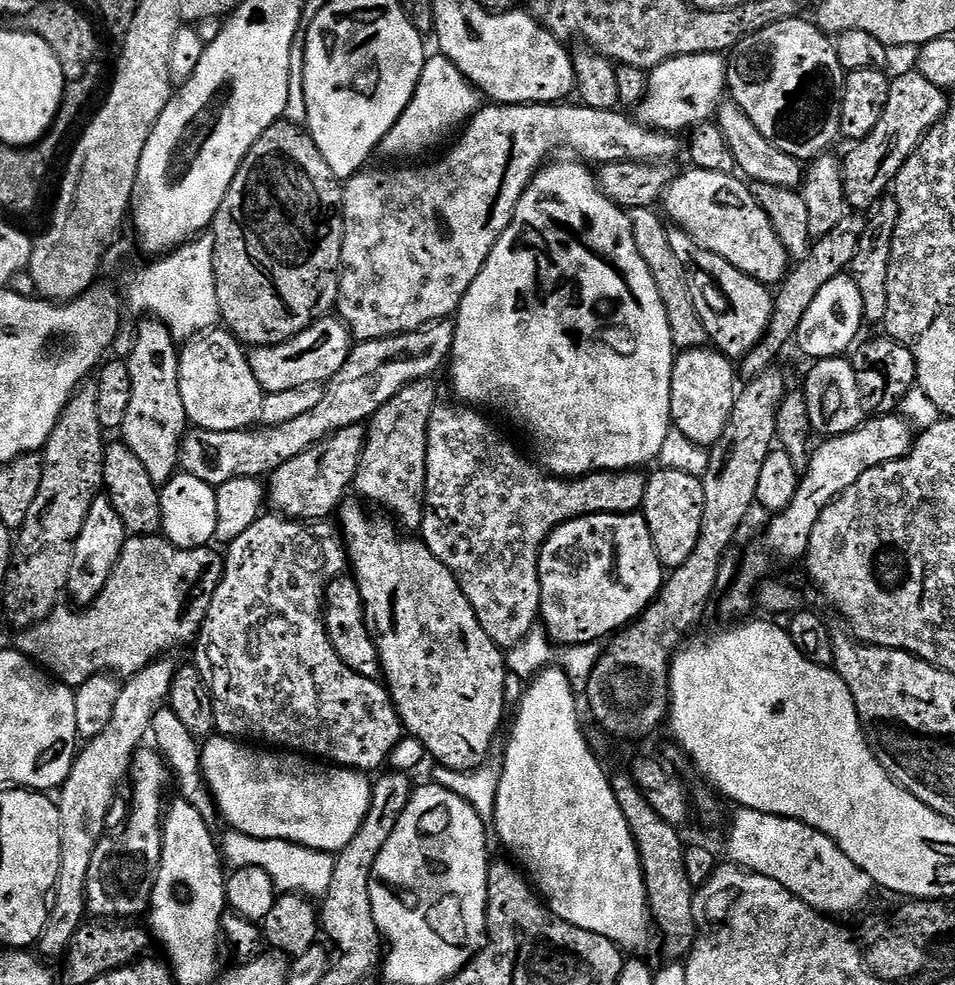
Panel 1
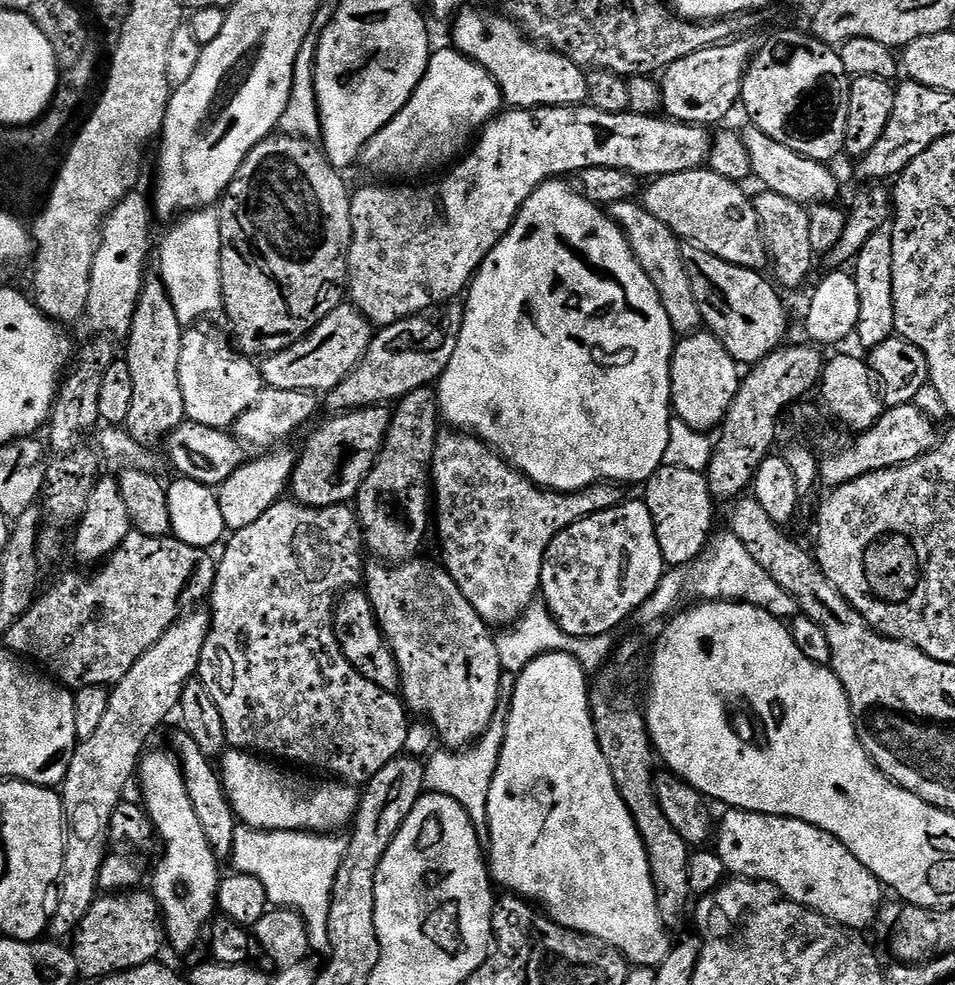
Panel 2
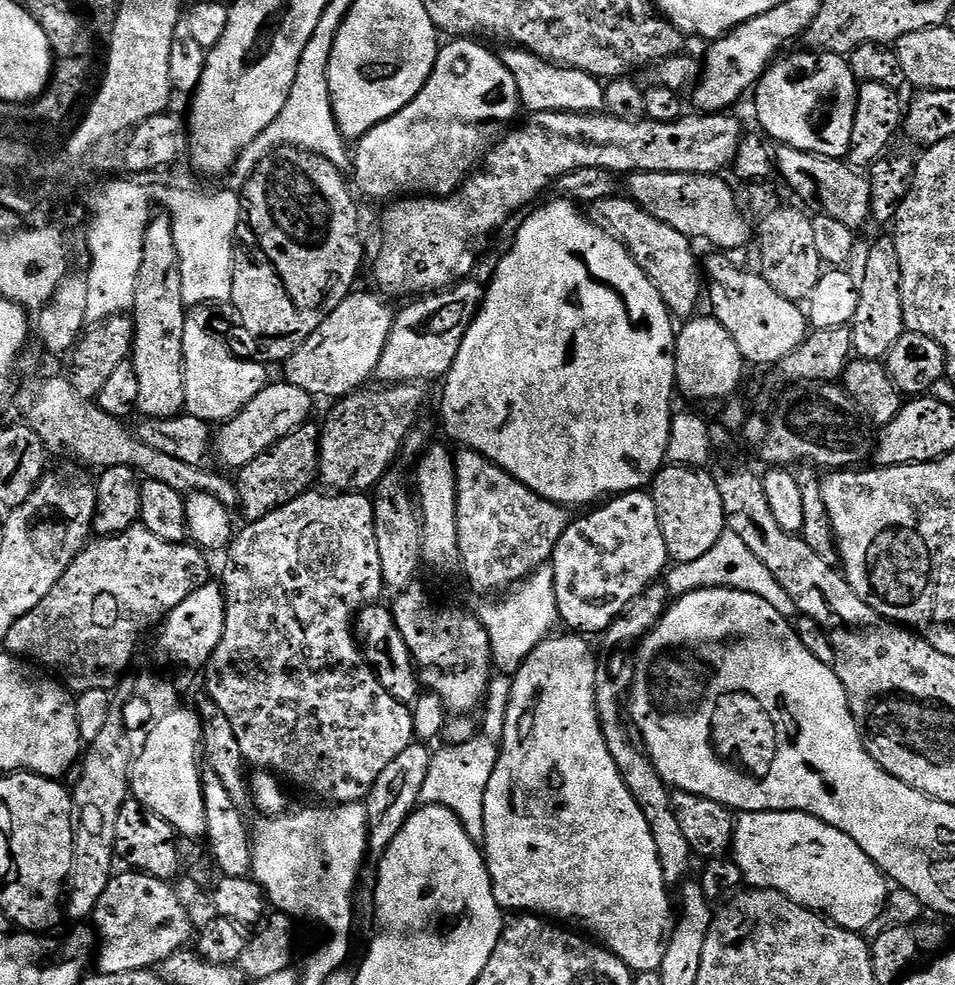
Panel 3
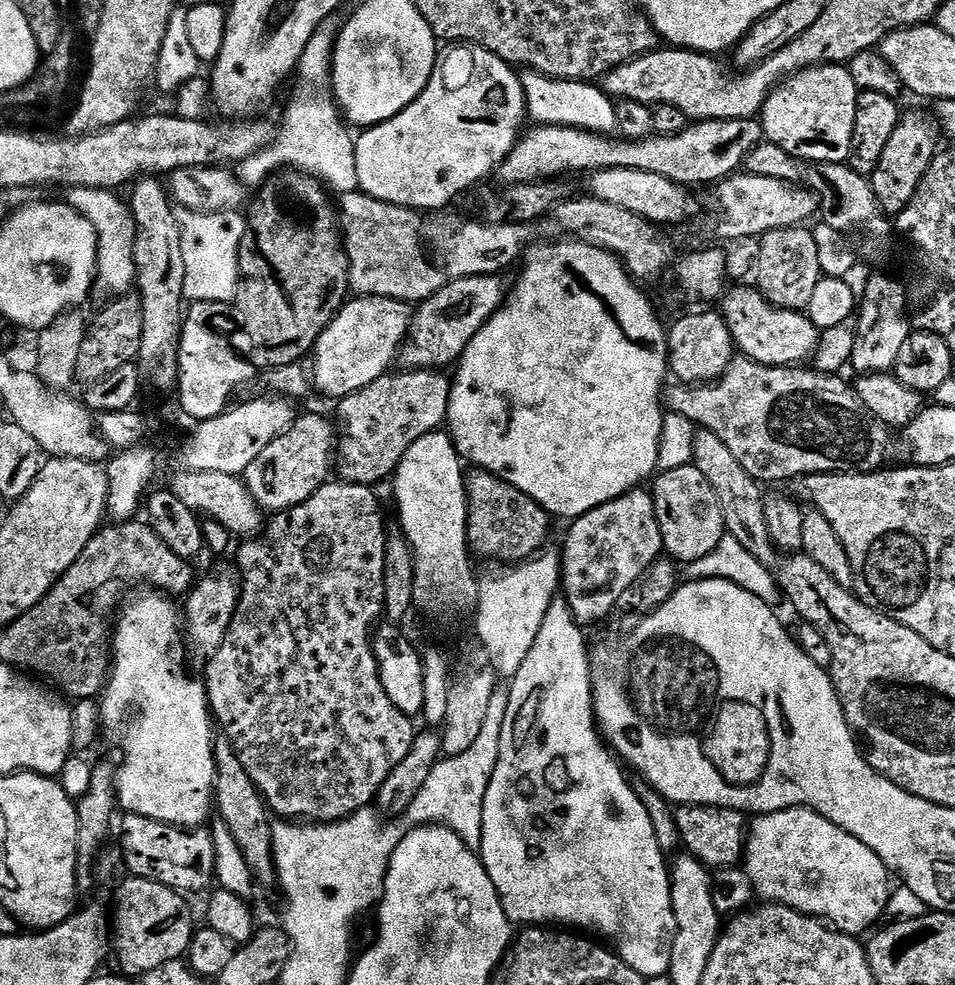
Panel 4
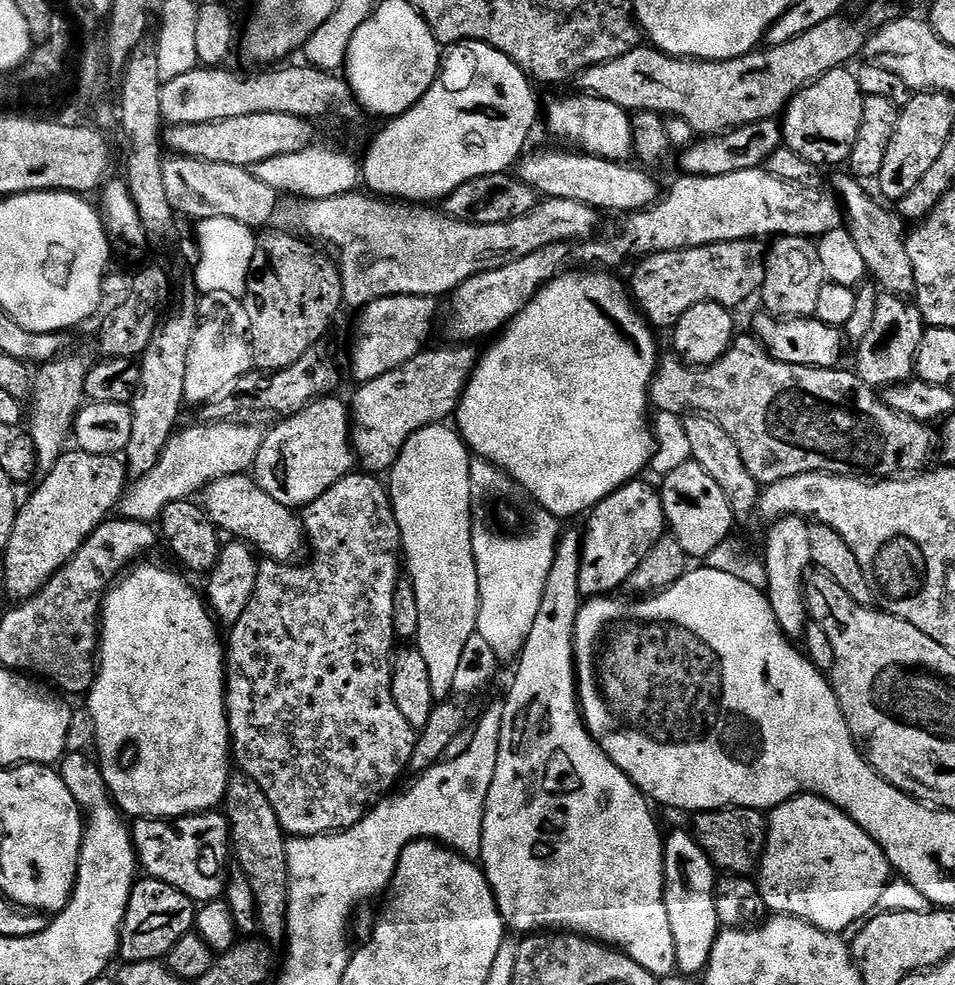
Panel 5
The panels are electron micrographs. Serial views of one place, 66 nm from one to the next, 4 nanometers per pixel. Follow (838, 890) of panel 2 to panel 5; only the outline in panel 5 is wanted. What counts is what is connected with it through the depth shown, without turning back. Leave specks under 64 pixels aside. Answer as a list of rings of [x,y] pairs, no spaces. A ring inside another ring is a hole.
[[[805,794],[796,796],[792,800],[787,800],[786,803],[780,804],[777,808],[771,809],[767,813],[766,819],[768,821],[768,840],[764,843],[764,855],[761,856],[758,865],[758,883],[760,885],[760,893],[766,902],[769,913],[782,916],[797,916],[800,920],[805,920],[814,926],[818,926],[823,932],[844,934],[847,933],[847,928],[853,927],[852,929],[855,929],[857,925],[867,921],[879,909],[882,892],[886,890],[886,886],[890,883],[890,865],[888,859],[878,846],[878,842],[874,842],[874,838],[870,838],[870,834],[866,834],[866,830],[862,830],[862,826],[858,826],[858,822],[851,820],[842,809],[835,808],[833,804],[829,804],[827,800],[823,800],[821,796],[809,796]]]

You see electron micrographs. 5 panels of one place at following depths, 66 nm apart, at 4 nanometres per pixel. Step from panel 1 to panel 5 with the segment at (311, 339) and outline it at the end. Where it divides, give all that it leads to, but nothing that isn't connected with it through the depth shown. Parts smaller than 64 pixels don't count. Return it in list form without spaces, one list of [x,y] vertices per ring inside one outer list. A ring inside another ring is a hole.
[[[387,296],[366,305],[359,313],[356,337],[352,340],[352,376],[356,382],[382,378],[382,374],[398,370],[420,352],[425,351],[427,344],[424,343],[431,338],[432,327],[436,324],[436,304],[437,301],[431,296]]]

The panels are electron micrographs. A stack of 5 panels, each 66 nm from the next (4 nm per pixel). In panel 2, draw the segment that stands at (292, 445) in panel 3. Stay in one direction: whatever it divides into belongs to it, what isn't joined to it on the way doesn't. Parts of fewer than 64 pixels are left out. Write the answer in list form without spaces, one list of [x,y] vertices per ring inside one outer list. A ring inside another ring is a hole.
[[[283,448],[259,455],[262,457],[258,460],[249,459],[241,468],[234,470],[226,482],[218,485],[222,518],[229,533],[250,526],[250,522],[258,522],[258,518],[262,518],[262,514],[266,514],[266,510],[270,510],[270,506],[277,504],[289,491],[298,456],[295,451],[292,453],[290,449]]]

